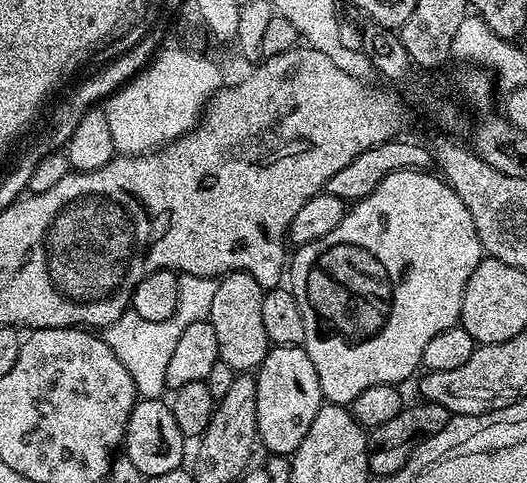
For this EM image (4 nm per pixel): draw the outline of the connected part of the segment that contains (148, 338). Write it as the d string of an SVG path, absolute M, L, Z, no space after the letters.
M182 274L178 277L178 307L169 320L152 323L143 320L143 317L134 312L126 312L119 320L104 327L105 342L111 348L111 352L119 356L123 368L127 368L127 372L131 374L131 380L141 398L161 398L166 393L167 363L175 352L175 343L179 341L179 335L182 334L183 328L187 328L187 324L208 319L211 300L215 300L217 283L217 278Z

